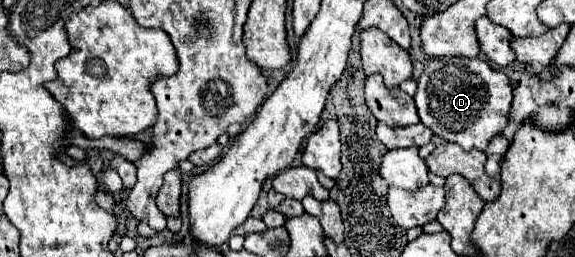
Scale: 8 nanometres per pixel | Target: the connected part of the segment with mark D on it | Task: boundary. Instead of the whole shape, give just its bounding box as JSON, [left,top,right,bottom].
[414,55,512,149]

